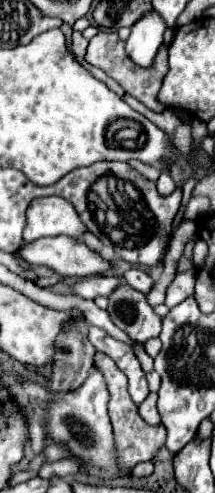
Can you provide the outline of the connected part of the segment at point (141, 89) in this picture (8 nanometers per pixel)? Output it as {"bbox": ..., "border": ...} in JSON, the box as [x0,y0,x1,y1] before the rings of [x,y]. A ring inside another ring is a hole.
{"bbox":[86,32,188,120],"border":[[[98,32],[98,34],[90,40],[90,44],[88,44],[88,48],[86,48],[86,62],[92,64],[92,66],[96,66],[96,68],[100,68],[100,70],[104,70],[110,78],[114,78],[114,80],[126,90],[126,94],[134,96],[138,102],[142,102],[142,104],[148,106],[150,110],[154,110],[154,112],[172,110],[178,118],[182,118],[182,120],[188,118],[188,114],[182,114],[180,108],[176,108],[176,106],[164,106],[164,104],[158,102],[160,80],[162,80],[162,78],[166,76],[166,72],[168,72],[168,46],[160,46],[160,50],[158,50],[158,54],[156,54],[154,66],[152,66],[150,70],[142,70],[142,68],[134,66],[134,64],[128,60],[128,56],[126,56],[126,52],[124,52],[124,42],[118,38],[116,32]]]}

